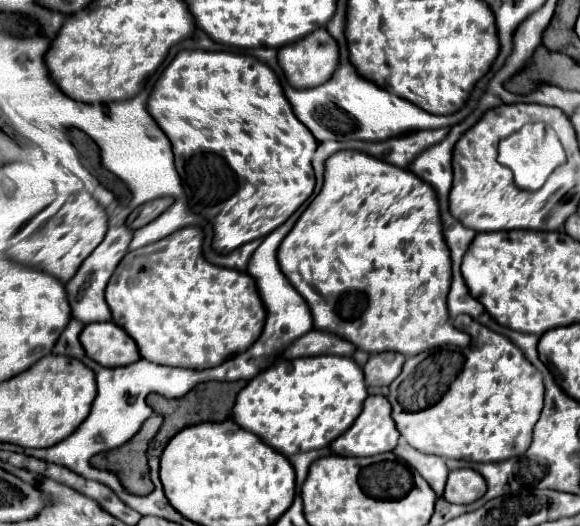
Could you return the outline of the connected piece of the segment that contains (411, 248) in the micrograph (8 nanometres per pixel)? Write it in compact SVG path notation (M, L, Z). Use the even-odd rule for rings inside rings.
M345 150L345 152L333 154L325 162L321 192L313 198L313 202L307 206L307 210L299 216L293 230L279 244L277 260L279 260L281 272L287 276L287 280L297 288L297 292L309 304L315 330L323 330L323 332L331 332L335 336L341 336L343 340L349 340L357 350L363 350L369 354L379 354L379 352L391 350L391 352L403 354L403 356L415 356L417 352L425 352L429 348L441 348L448 344L459 347L469 345L469 336L465 332L459 332L453 328L453 324L449 322L449 312L445 308L445 296L449 294L449 284L451 284L451 256L449 256L449 248L447 248L443 232L441 232L437 198L433 196L433 188L429 188L429 184L425 184L423 180L417 180L417 176L409 170L393 168L391 164L385 164L385 162L371 158L371 156L365 156L363 152ZM349 294L365 296L365 302L341 302L341 298L349 296Z

